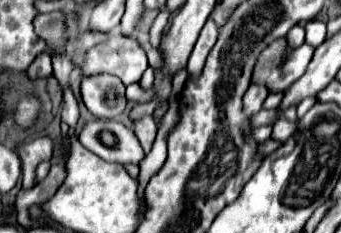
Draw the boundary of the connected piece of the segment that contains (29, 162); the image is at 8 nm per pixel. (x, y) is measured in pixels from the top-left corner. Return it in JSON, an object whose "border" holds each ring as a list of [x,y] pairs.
{"border":[[[50,136],[34,138],[30,142],[24,142],[16,148],[22,160],[22,186],[34,186],[34,170],[42,160],[50,160],[54,150],[54,142]]]}

